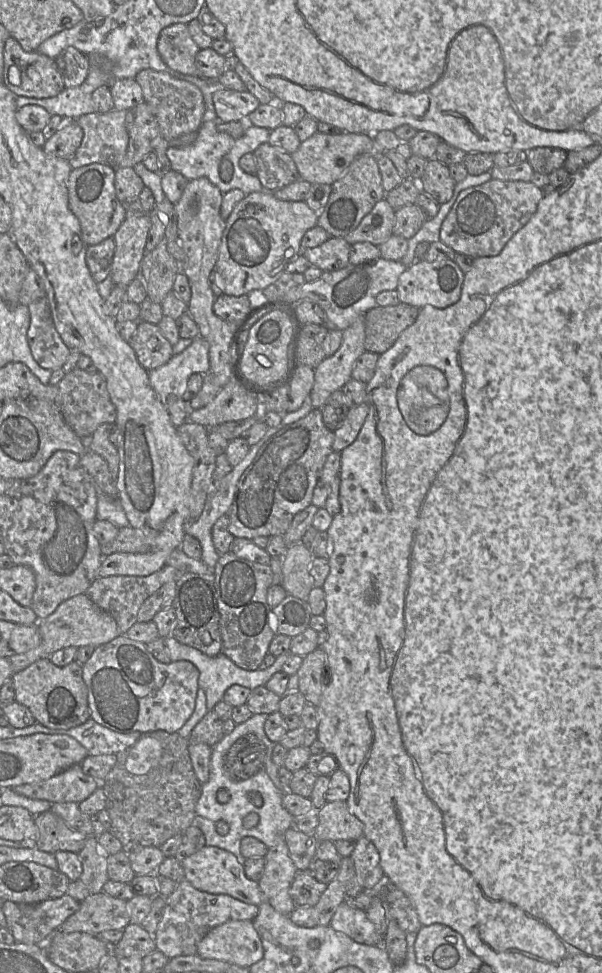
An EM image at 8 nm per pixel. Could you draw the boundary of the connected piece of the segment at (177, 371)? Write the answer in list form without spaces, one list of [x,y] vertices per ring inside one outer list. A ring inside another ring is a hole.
[[[200,336],[193,339],[192,344],[184,351],[173,355],[166,364],[149,371],[150,385],[166,407],[171,422],[175,427],[179,427],[189,420],[191,411],[190,403],[183,398],[183,393],[189,377],[195,373],[207,374],[209,372],[209,343]]]

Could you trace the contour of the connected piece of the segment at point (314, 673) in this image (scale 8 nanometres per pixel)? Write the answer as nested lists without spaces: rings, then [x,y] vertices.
[[[317,648],[304,656],[297,675],[299,677],[298,690],[307,703],[317,707],[327,683],[327,662],[324,650]]]

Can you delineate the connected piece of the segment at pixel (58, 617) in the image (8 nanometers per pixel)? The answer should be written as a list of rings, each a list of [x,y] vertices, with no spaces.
[[[85,593],[63,601],[53,613],[38,621],[38,629],[40,642],[36,647],[9,657],[13,674],[39,659],[49,659],[50,655],[59,649],[69,646],[99,646],[120,635],[114,618],[101,610]]]

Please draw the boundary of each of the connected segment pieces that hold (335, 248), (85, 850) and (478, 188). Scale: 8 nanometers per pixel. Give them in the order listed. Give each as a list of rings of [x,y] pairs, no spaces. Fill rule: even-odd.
[[[329,237],[319,246],[303,249],[302,254],[323,272],[335,271],[350,265],[350,246],[343,237]]]
[[[94,835],[87,836],[78,856],[82,863],[80,881],[91,894],[101,892],[109,877],[107,855],[101,850],[98,838]]]
[[[490,179],[460,192],[442,222],[439,240],[456,253],[472,258],[498,255],[508,240],[524,226],[543,198],[543,191],[531,181]]]

